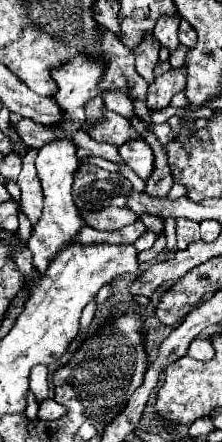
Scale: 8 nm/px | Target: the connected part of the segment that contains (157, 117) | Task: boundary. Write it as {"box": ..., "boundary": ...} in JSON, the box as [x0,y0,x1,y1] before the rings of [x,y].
{"box":[150,107,180,123],"boundary":[[[168,107],[168,109],[162,109],[162,111],[150,111],[150,119],[152,119],[152,123],[164,123],[164,121],[168,121],[172,115],[178,115],[178,113],[180,113],[180,109]]]}

